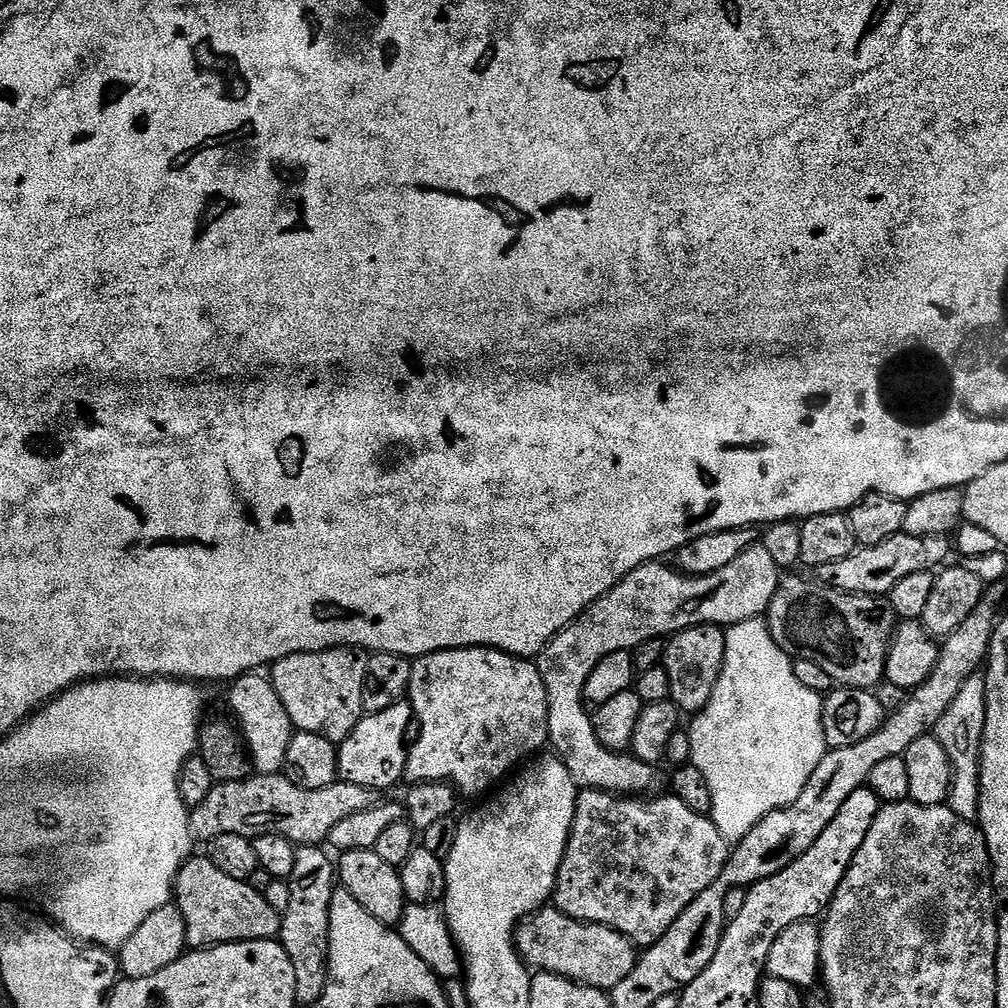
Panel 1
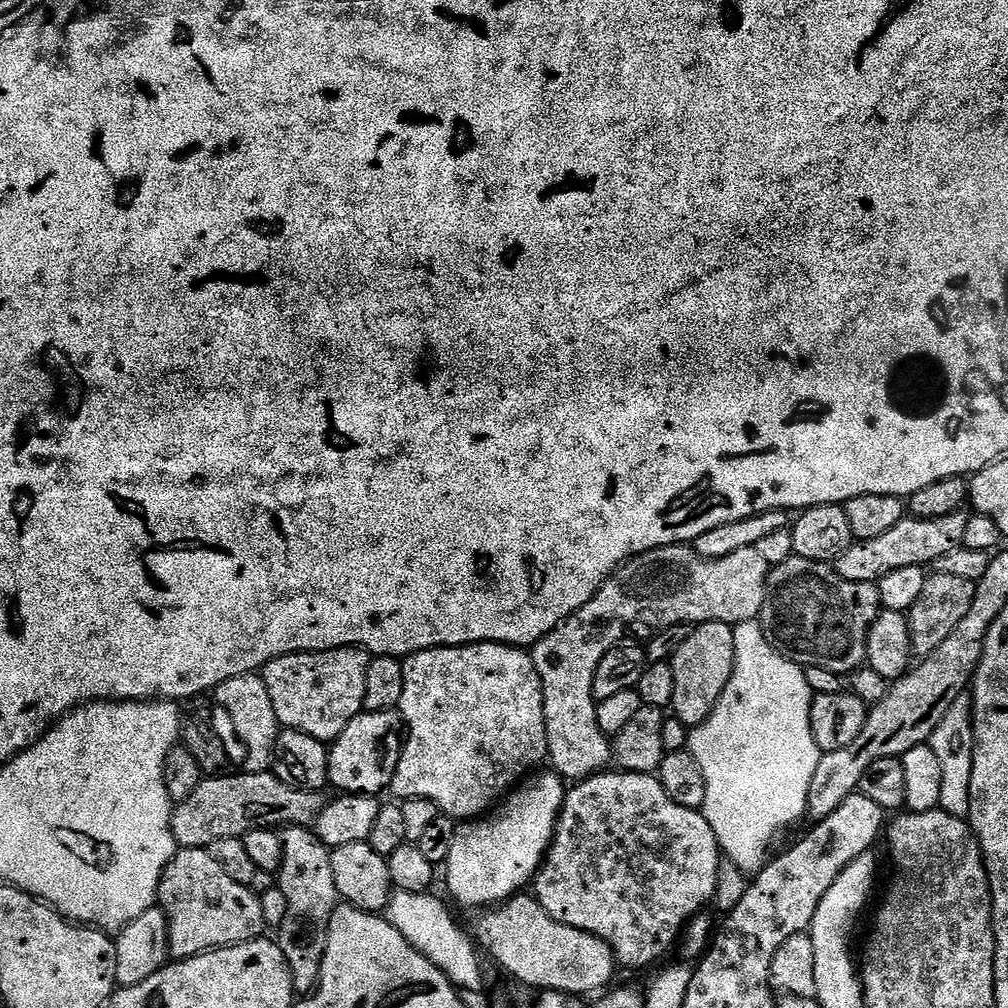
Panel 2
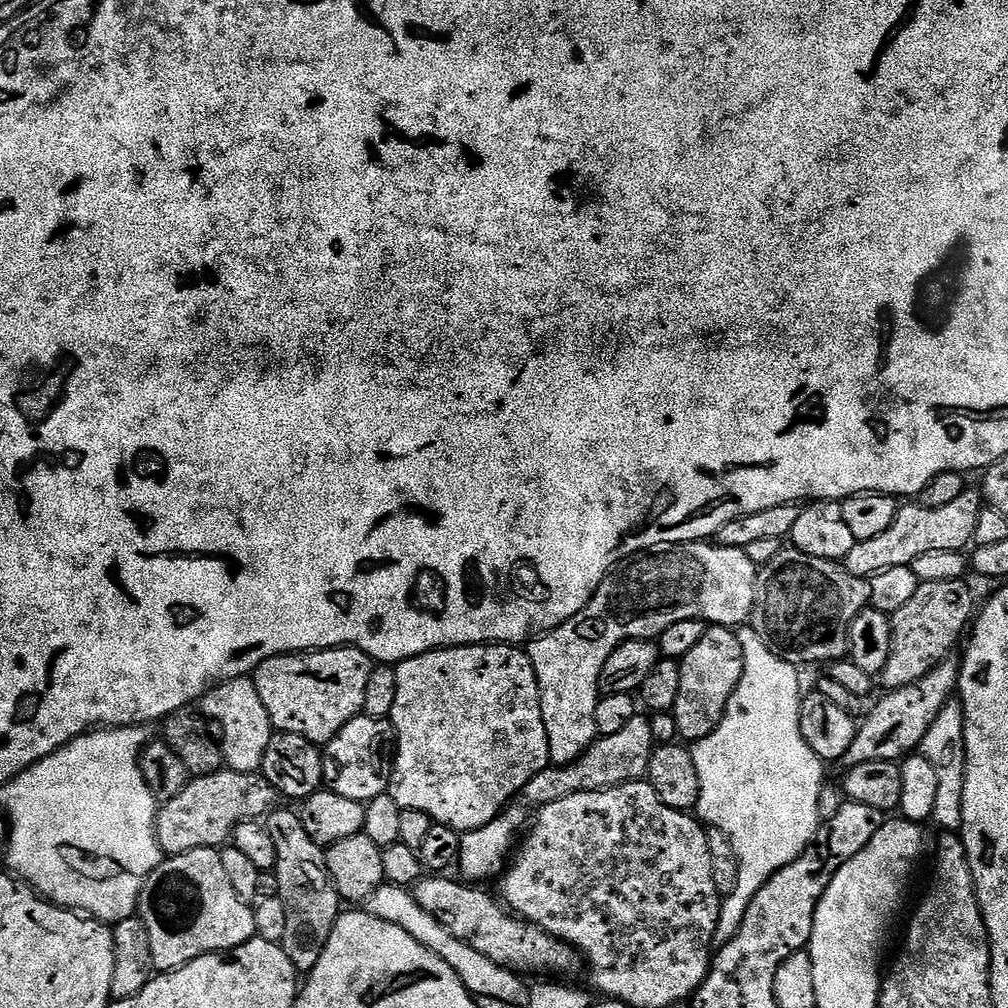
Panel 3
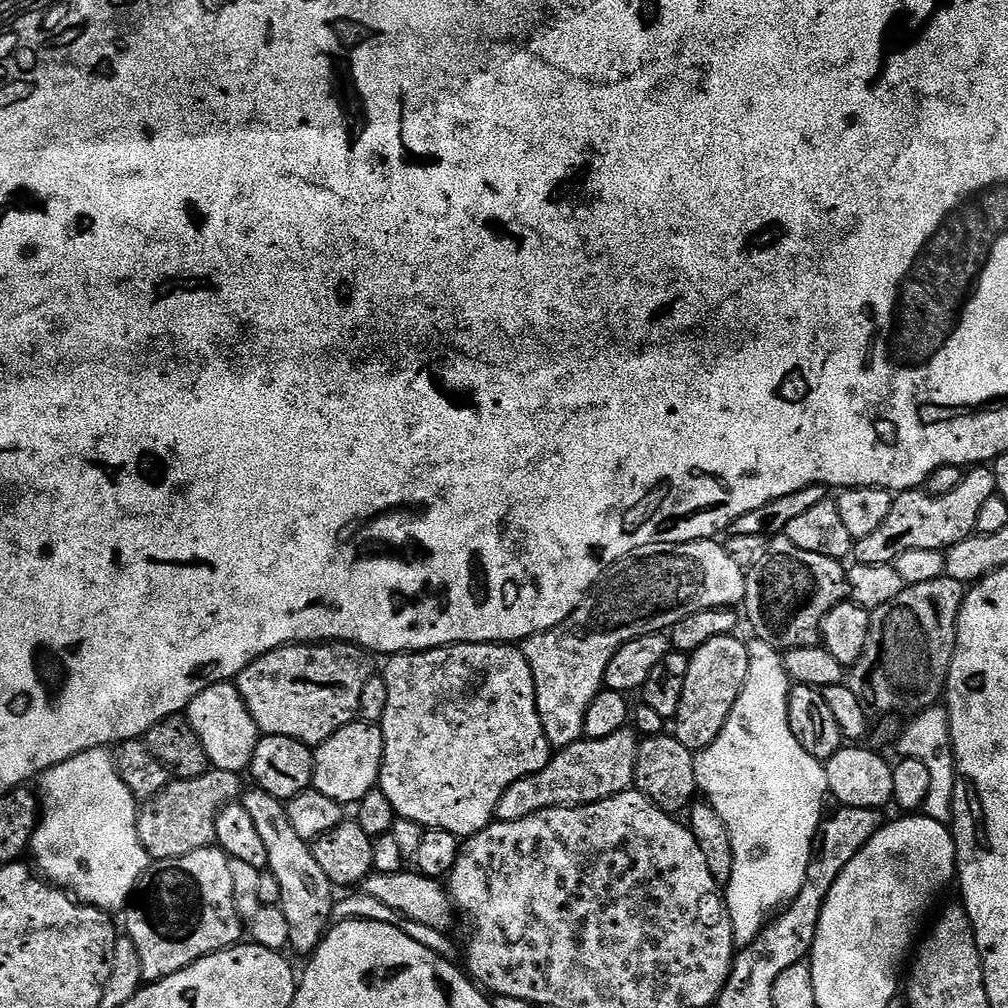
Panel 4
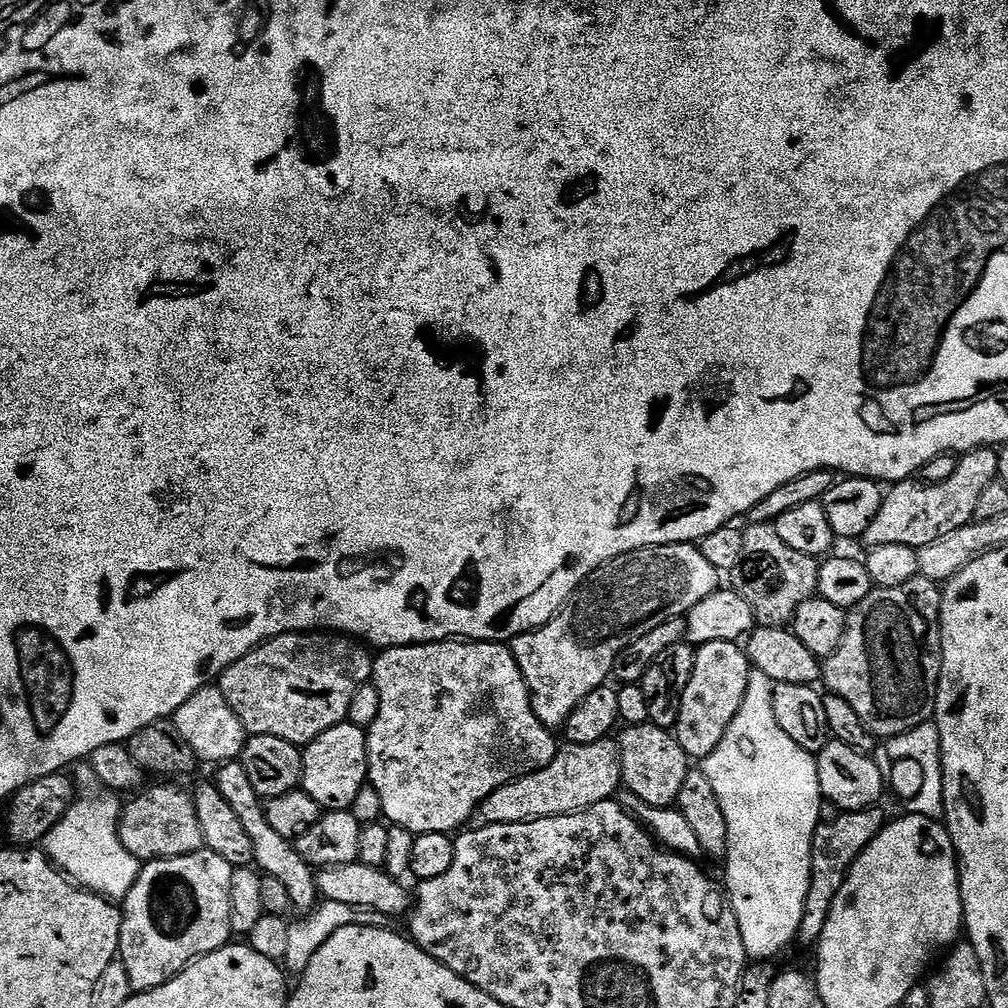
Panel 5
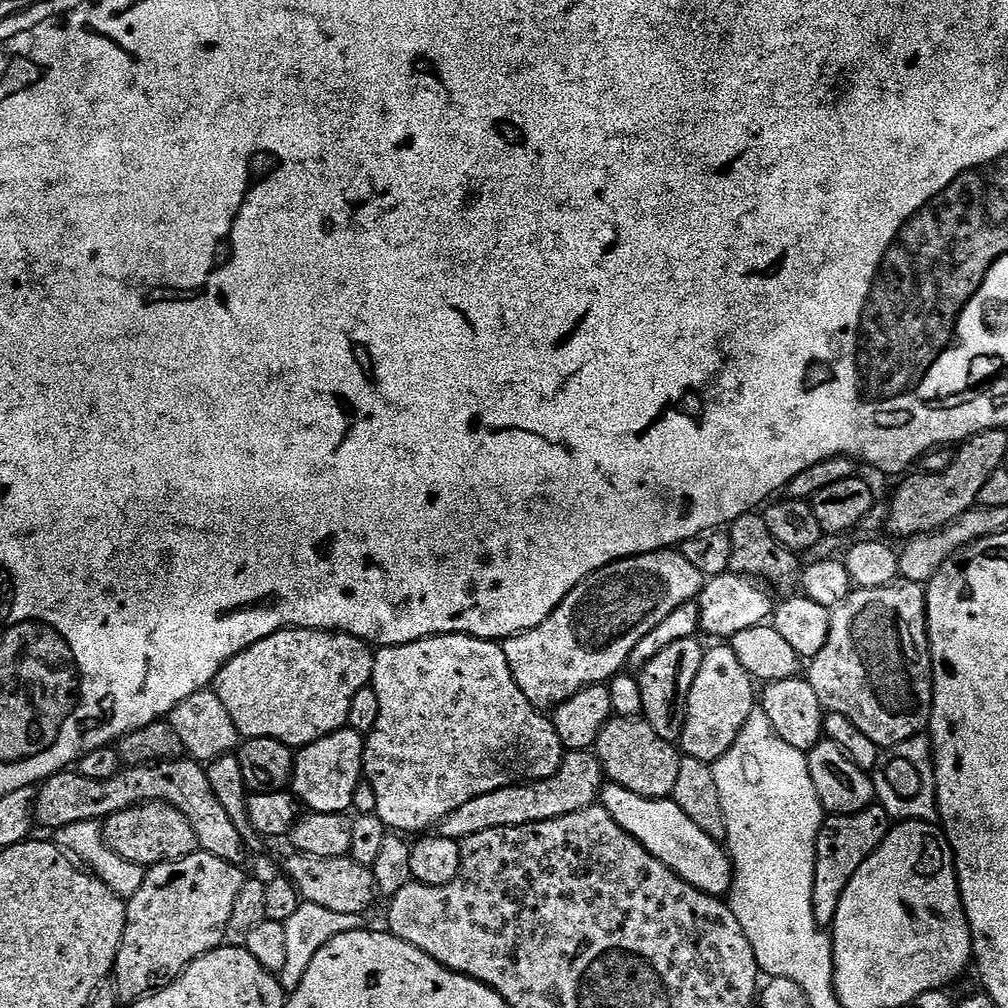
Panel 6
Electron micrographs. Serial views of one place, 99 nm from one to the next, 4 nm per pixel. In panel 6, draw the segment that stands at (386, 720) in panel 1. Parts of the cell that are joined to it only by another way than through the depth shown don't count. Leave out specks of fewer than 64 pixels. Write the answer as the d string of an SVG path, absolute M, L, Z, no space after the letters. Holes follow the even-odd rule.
M347 726L295 753L290 791L309 813L344 814L352 808L354 790L364 774L365 737Z

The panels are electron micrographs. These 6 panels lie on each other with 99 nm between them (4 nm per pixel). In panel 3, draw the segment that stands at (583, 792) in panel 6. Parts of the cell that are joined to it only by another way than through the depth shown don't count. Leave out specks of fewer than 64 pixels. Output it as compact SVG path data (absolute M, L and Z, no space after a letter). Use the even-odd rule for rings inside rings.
M637 714L634 718L630 718L630 722L626 722L626 726L622 726L622 730L618 730L618 734L600 736L596 739L574 762L549 766L543 768L538 774L534 774L534 778L530 778L530 782L526 782L522 793L523 799L528 799L533 806L539 806L558 802L558 798L566 798L575 792L593 792L603 788L612 788L615 784L626 784L630 780L644 780L648 775L650 758L655 747L657 747L657 743L650 730L649 717L644 714Z

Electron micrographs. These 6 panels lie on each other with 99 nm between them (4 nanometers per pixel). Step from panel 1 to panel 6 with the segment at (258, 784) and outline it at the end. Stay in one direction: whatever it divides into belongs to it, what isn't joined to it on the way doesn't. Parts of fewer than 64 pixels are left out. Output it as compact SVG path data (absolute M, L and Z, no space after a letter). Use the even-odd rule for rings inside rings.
M135 804L132 808L107 817L102 827L105 846L131 864L165 864L171 860L186 858L198 848L194 826L190 826L186 814L169 804Z

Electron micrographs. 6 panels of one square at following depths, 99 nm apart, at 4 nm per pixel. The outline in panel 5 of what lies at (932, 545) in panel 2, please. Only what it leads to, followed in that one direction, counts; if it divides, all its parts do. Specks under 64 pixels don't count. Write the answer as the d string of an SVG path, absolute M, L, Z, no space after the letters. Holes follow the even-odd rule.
M995 447L975 448L959 457L958 470L946 482L926 484L919 478L909 478L893 483L889 487L892 489L884 492L882 506L874 514L874 522L870 522L862 544L868 550L878 546L910 546L919 550L930 546L930 542L938 542L938 538L946 538L946 534L972 523L981 495L999 474L999 451Z

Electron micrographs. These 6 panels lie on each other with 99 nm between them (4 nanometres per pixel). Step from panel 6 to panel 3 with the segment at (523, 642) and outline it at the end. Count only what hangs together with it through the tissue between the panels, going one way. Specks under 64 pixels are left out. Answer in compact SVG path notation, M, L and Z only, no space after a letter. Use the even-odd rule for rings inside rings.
M693 542L691 544L674 544L665 547L663 550L652 550L647 554L637 554L612 569L608 576L598 586L598 590L590 598L590 602L582 610L578 610L578 614L574 614L574 618L570 618L566 622L562 622L562 626L558 626L553 632L545 632L537 635L535 639L527 645L526 651L530 662L534 666L534 674L538 678L538 686L540 687L540 701L542 702L542 722L546 726L546 738L548 739L548 759L553 765L569 764L579 758L579 756L598 739L596 731L596 719L594 718L594 710L596 709L597 697L595 695L588 696L588 692L596 692L600 683L600 675L606 666L606 658L610 658L610 654L619 644L627 640L650 640L655 641L664 630L669 626L674 626L674 622L686 622L687 620L702 620L705 625L719 626L721 628L735 629L737 626L744 626L749 623L752 607L754 606L754 586L756 585L756 574L758 566L754 562L750 562L747 551L743 548L724 548L721 544L715 542Z

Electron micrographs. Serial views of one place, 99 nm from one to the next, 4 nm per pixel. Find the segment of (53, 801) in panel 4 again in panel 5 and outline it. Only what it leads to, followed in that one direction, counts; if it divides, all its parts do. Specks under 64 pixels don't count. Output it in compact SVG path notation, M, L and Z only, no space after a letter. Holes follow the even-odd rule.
M96 786L93 792L88 792L83 796L84 793L73 800L72 809L48 831L48 835L42 841L43 851L47 852L49 860L65 876L71 878L80 887L113 902L123 901L134 886L136 879L139 878L142 864L141 861L134 858L134 854L130 854L130 850L126 850L126 846L122 846L122 838L120 837L121 797L100 786Z

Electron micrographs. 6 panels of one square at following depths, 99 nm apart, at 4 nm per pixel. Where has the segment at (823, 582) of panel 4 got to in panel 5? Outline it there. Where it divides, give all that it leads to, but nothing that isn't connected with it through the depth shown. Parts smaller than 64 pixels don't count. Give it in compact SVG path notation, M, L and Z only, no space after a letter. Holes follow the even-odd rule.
M775 523L748 524L743 529L742 562L731 577L731 587L754 610L759 627L783 628L791 625L802 602L813 599L820 587L820 564L817 557L798 554L778 538Z

